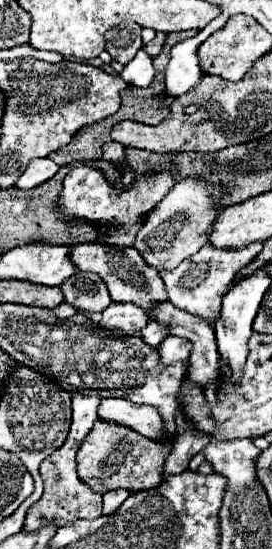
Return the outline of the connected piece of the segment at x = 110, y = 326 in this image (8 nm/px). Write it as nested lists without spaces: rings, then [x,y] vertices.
[[[112,302],[104,312],[100,326],[106,330],[116,330],[120,334],[138,334],[148,322],[148,314],[136,304],[116,304]]]

